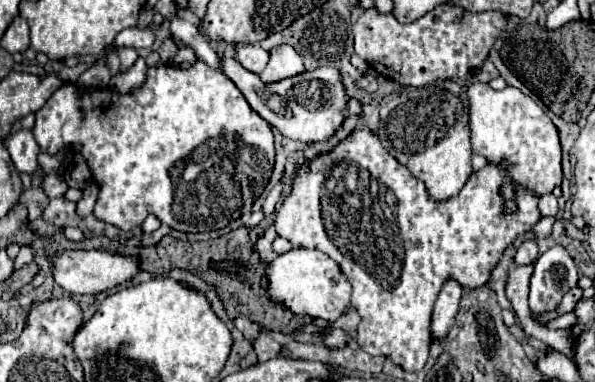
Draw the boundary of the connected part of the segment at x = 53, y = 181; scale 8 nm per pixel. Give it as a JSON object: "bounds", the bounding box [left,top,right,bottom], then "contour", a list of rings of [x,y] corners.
{"bounds":[42,174,68,198],"contour":[[[48,174],[48,176],[44,176],[42,186],[44,186],[44,192],[46,192],[48,198],[64,196],[64,192],[66,192],[66,188],[68,188],[68,184],[64,182],[64,178],[62,178],[60,174]]]}

